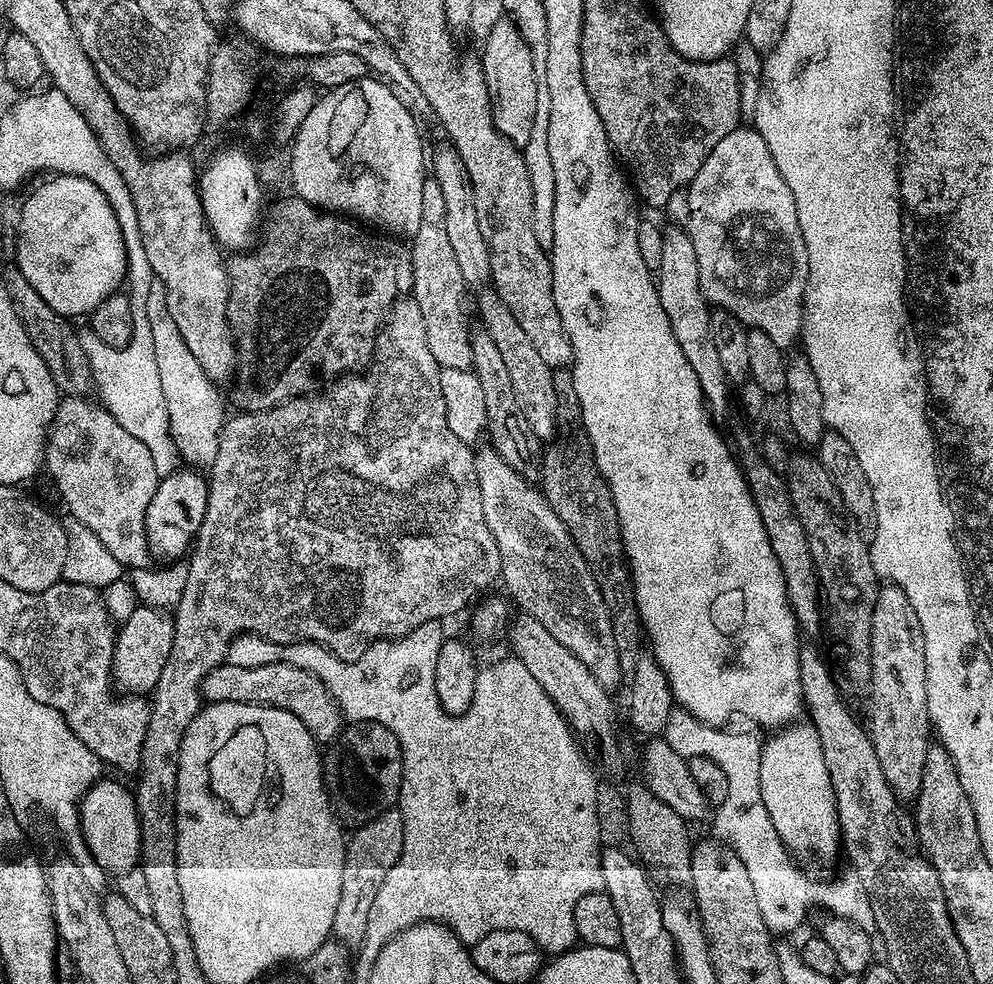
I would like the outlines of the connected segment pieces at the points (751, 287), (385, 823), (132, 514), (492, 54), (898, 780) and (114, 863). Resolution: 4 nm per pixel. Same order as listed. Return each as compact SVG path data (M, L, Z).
M755 127L736 128L710 150L686 191L690 204L686 231L698 258L698 278L705 300L738 318L745 328L766 334L774 346L788 350L802 336L808 255L798 226L794 194L790 194L790 186L778 174L774 158L770 158L770 146L766 146Z
M399 807L386 809L378 818L359 825L351 833L344 849L342 866L342 894L338 894L338 910L334 914L332 936L345 946L358 946L364 941L366 922L370 922L370 906L378 895L378 889L390 866L398 862L404 841L404 823Z
M69 396L57 403L52 425L48 427L48 442L44 445L46 472L48 468L71 519L82 522L86 530L94 530L102 546L106 546L106 550L110 550L125 569L147 568L150 553L146 542L146 506L150 506L150 498L154 498L158 483L150 450L146 450L134 434L122 430L107 408L90 401L83 396Z
M505 18L490 30L490 34L482 41L484 56L479 57L480 67L484 69L486 86L488 87L488 104L492 107L492 121L500 133L508 141L515 144L517 148L523 150L526 142L530 142L530 130L534 130L534 118L536 112L542 106L542 84L538 79L538 64L534 59L534 53L523 40L520 39L519 32L516 31L516 25L511 19Z
M884 586L879 589L874 606L872 623L872 705L868 708L866 728L872 738L874 754L878 754L878 766L886 774L890 790L901 802L915 801L922 786L922 770L926 770L926 754L930 747L930 721L926 706L926 642L922 638L922 626L914 606L901 588Z
M101 778L86 790L80 800L80 835L84 838L84 845L88 847L89 857L100 868L132 868L141 863L140 858L140 828L139 818L136 816L136 798L116 780Z

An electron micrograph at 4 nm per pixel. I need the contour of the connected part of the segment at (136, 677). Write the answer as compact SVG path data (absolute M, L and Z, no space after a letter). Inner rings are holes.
M138 606L119 625L112 655L112 682L124 694L148 694L162 678L162 666L170 658L174 642L174 619L163 608Z

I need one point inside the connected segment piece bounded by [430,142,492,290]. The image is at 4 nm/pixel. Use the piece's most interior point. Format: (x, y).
(470, 250)

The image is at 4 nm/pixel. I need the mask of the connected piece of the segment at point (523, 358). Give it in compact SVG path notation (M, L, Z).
M494 290L483 291L480 295L480 316L484 319L483 331L494 338L494 346L498 346L498 354L506 361L506 371L510 373L510 386L514 386L514 398L518 398L518 410L522 410L522 418L534 430L534 434L541 442L548 442L556 434L556 414L558 401L554 382L553 368L546 366L542 358L538 358L538 350L530 343L530 338L522 331L522 326L514 322L514 314L506 310L506 302Z

